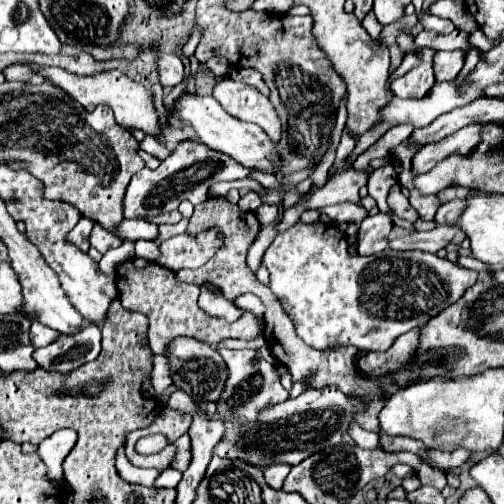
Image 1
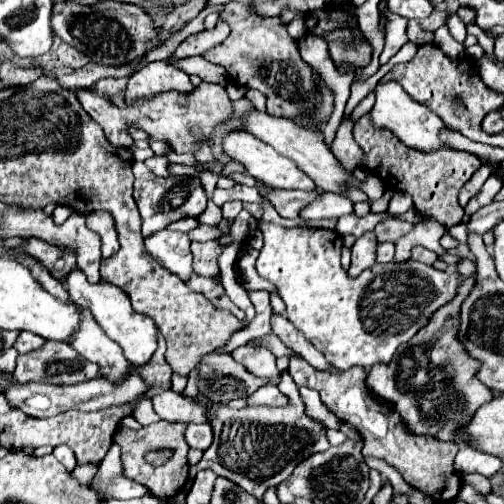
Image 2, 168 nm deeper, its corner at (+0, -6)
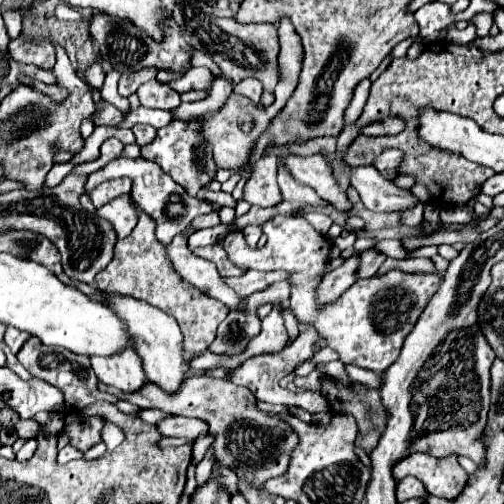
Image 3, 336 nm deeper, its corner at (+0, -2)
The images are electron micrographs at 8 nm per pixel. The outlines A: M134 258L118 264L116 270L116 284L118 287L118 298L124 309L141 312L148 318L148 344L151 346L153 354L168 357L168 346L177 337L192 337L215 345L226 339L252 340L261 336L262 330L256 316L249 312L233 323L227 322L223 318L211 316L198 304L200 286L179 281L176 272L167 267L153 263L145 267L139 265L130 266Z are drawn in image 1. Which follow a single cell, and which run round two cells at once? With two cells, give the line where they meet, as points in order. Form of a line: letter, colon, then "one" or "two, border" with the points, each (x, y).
A: one

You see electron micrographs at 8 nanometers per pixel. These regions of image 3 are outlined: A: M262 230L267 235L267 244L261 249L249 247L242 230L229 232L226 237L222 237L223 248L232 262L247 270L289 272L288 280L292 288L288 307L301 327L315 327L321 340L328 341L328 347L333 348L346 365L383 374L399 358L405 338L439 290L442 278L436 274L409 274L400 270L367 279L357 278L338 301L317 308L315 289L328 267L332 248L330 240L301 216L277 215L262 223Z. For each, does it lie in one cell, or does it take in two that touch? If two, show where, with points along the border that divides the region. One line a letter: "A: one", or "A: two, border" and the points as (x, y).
A: one

